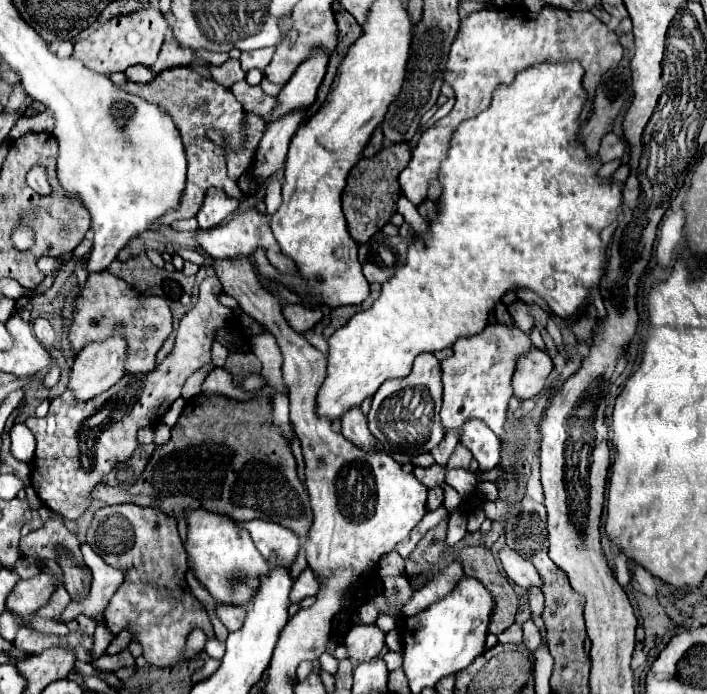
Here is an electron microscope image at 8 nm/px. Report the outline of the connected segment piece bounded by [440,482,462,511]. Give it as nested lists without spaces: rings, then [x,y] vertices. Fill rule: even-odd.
[[[442,483],[440,485],[440,487],[442,488],[443,492],[444,492],[444,501],[443,501],[443,505],[448,511],[453,511],[456,510],[459,505],[460,502],[462,501],[462,497],[458,494],[458,492],[452,488],[450,485],[448,485],[447,483]]]

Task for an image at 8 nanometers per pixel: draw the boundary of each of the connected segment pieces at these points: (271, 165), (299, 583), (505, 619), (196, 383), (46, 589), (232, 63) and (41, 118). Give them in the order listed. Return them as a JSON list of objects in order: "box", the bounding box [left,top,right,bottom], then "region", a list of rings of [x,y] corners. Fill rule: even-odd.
[{"box":[254,108,306,182],"region":[[[298,108],[268,124],[268,128],[260,140],[260,146],[258,146],[256,166],[254,166],[254,174],[258,176],[260,182],[264,182],[272,172],[276,172],[284,166],[288,144],[290,144],[294,132],[298,130],[298,124],[304,118],[304,112],[306,112],[306,108]]]},{"box":[290,568,318,602],"region":[[[306,568],[306,570],[296,578],[290,598],[292,598],[292,602],[300,602],[300,600],[304,600],[304,598],[308,598],[308,596],[314,596],[316,590],[318,590],[318,582],[316,582],[312,570]]]},{"box":[458,548,518,634],"region":[[[462,548],[458,550],[458,562],[462,564],[464,576],[476,578],[494,598],[494,608],[490,614],[490,634],[502,634],[512,626],[518,612],[518,596],[512,584],[502,576],[496,556],[490,548]]]},{"box":[181,362,214,400],"region":[[[210,362],[210,364],[207,364],[204,368],[201,368],[198,372],[195,372],[190,378],[188,378],[182,388],[181,397],[185,400],[190,400],[199,395],[201,393],[202,382],[214,368],[214,365]]]},{"box":[6,572,60,616],"region":[[[40,572],[28,580],[20,580],[14,586],[12,594],[6,598],[6,606],[18,616],[34,614],[50,600],[58,584],[60,584],[60,578],[46,572]]]},{"box":[210,60,246,88],"region":[[[228,60],[220,68],[212,66],[210,72],[212,72],[214,82],[218,82],[224,88],[232,88],[236,82],[246,80],[246,72],[240,68],[240,62],[238,60]]]},{"box":[10,110,54,140],"region":[[[44,110],[44,112],[36,114],[36,116],[32,116],[32,118],[22,116],[22,122],[10,130],[10,138],[12,140],[20,138],[26,132],[50,132],[52,128],[54,128],[54,118],[52,118],[52,114],[48,110]]]}]

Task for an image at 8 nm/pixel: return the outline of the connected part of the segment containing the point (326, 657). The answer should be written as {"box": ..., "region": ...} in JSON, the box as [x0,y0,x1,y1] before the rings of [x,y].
{"box":[319,653,339,675],"region":[[[323,653],[319,662],[324,671],[334,675],[337,672],[339,661],[328,653]]]}

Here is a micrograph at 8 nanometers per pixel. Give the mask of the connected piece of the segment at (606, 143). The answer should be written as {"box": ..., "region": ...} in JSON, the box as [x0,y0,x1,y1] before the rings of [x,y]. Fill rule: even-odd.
{"box":[598,132,628,162],"region":[[[610,132],[610,134],[606,134],[606,138],[602,140],[602,146],[600,146],[600,150],[598,150],[598,156],[600,156],[602,162],[610,162],[610,160],[614,160],[614,158],[622,158],[622,156],[626,154],[626,150],[628,150],[626,140],[624,140],[622,136]]]}

